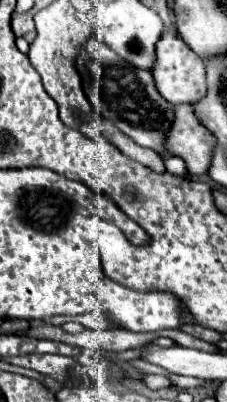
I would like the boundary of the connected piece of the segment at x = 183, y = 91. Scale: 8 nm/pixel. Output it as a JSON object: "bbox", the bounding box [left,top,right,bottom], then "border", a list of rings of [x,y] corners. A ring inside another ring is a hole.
{"bbox":[150,30,204,104],"border":[[[164,30],[160,40],[156,42],[156,62],[150,68],[150,72],[154,76],[156,90],[170,104],[192,104],[192,100],[200,100],[200,96],[204,96],[202,58],[196,52],[192,52],[188,44],[184,44],[184,40],[180,40],[180,36],[172,30]]]}

